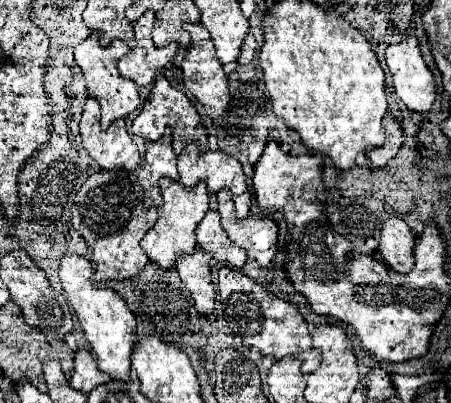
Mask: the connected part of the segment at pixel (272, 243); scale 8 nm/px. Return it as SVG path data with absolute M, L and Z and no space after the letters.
M227 190L217 192L217 202L217 212L221 214L221 224L227 236L243 248L249 258L265 268L277 250L277 224L267 216L247 216L237 220L231 194Z

